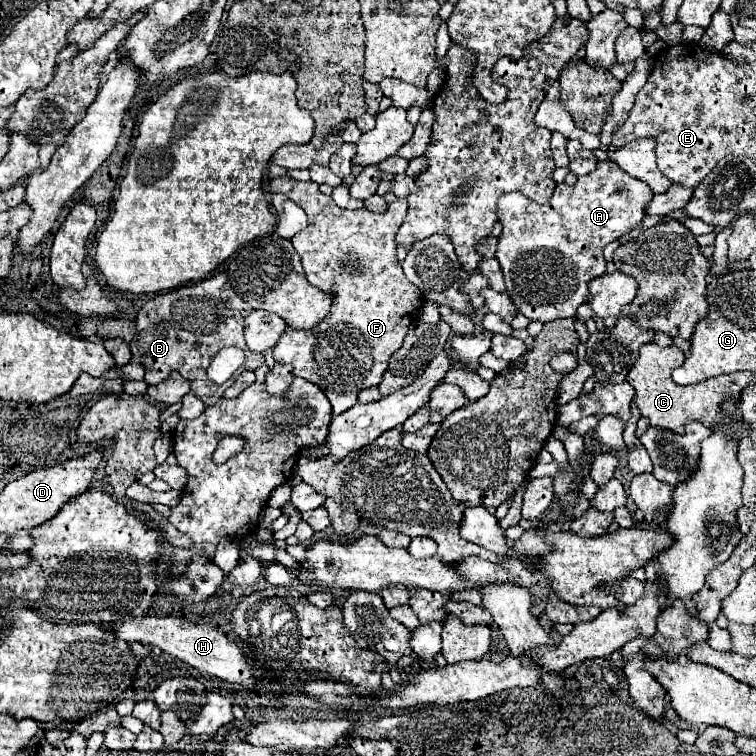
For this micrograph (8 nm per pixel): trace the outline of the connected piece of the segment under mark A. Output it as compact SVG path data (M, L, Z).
M605 160L599 162L595 172L581 176L575 186L565 182L557 184L551 200L547 204L535 204L521 192L509 192L499 198L499 220L503 222L503 232L499 236L497 254L495 258L501 264L507 294L511 296L515 308L525 314L529 320L551 322L557 318L573 318L575 310L589 300L587 284L595 278L605 274L605 258L603 248L617 240L619 236L635 230L645 216L645 208L653 198L653 190L633 178L627 176L615 162Z

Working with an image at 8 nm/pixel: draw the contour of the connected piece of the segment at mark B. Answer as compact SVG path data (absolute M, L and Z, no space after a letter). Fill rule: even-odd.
M215 272L193 286L183 286L167 294L157 294L155 298L147 300L145 306L137 312L137 332L129 346L133 362L143 364L145 368L147 384L159 384L165 380L165 376L169 376L169 372L177 370L191 382L191 390L205 406L215 404L223 396L227 386L213 384L207 378L207 368L211 364L211 358L221 348L237 346L245 350L243 322L249 312L249 304L241 300L227 282L229 278L225 272ZM207 308L213 310L215 320L211 326L207 326L207 330L199 330L199 316L203 316Z

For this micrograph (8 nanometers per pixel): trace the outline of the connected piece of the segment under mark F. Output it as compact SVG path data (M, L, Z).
M279 176L271 180L271 192L281 192L299 204L307 218L309 226L299 232L291 242L295 252L301 256L305 276L311 286L321 288L323 292L331 294L331 310L323 322L319 322L313 330L293 330L289 328L279 344L273 348L273 358L279 364L293 364L293 372L299 378L305 378L317 384L333 406L333 414L341 414L355 406L357 394L365 388L377 386L391 354L403 344L409 324L417 318L419 308L423 304L421 290L409 282L403 274L403 268L397 260L397 246L395 246L395 232L407 214L407 200L395 198L385 212L369 212L369 210L343 210L339 208L331 196L325 196L319 190L319 184L313 180L299 182L289 176Z

